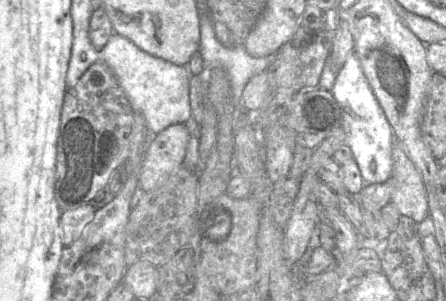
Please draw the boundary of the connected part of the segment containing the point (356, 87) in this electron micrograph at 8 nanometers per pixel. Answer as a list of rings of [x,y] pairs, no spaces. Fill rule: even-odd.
[[[352,52],[339,68],[331,93],[344,111],[341,127],[346,132],[345,143],[352,150],[353,158],[360,169],[364,184],[384,183],[392,176],[392,149],[395,136],[355,52]]]

